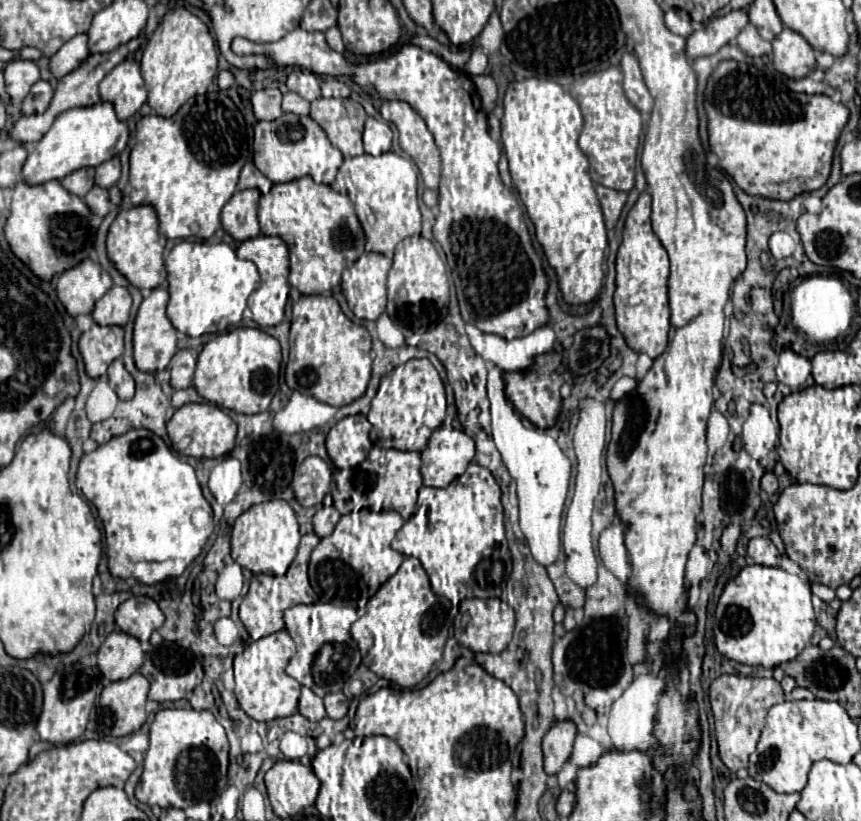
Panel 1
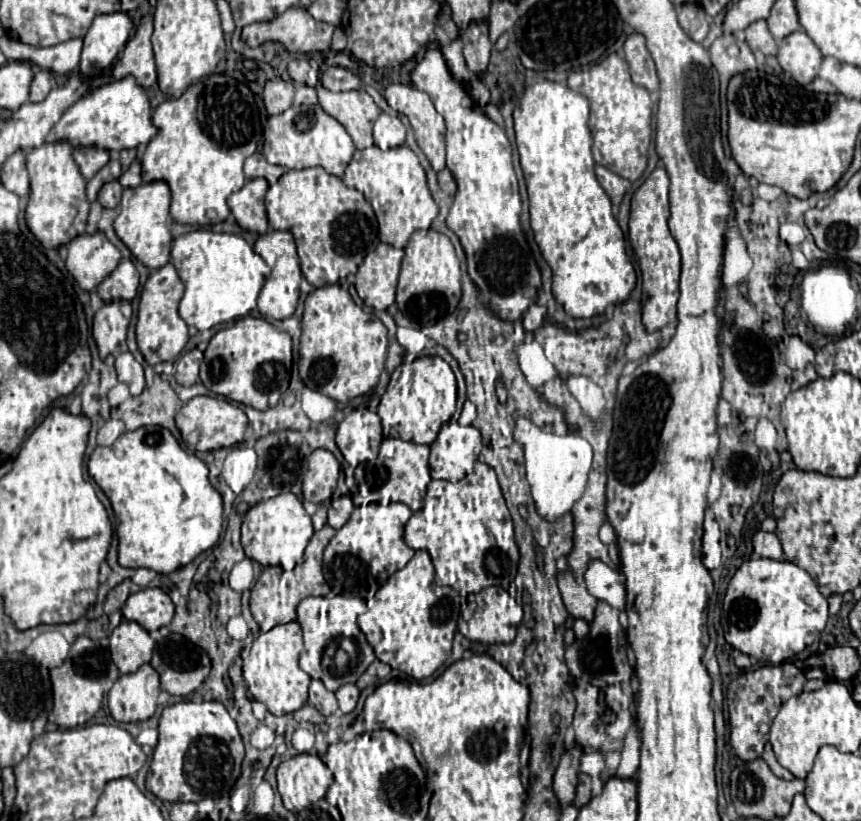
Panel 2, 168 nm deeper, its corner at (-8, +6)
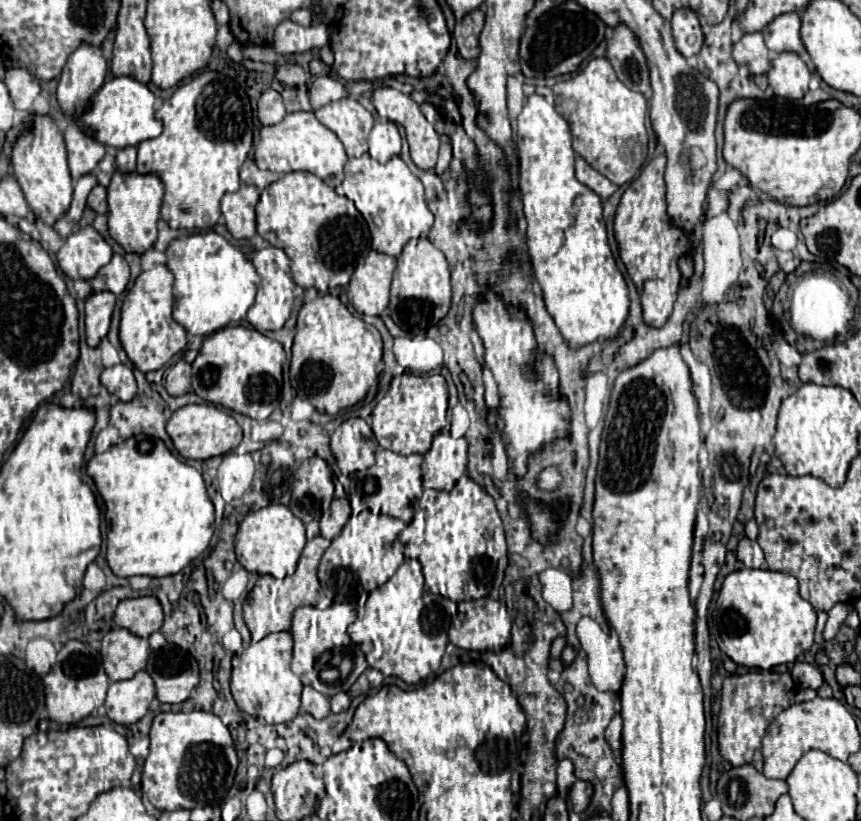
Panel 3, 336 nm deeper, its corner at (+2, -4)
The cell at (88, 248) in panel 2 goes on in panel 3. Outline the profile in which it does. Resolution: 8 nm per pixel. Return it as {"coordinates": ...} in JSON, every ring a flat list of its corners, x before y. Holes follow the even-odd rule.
{"coordinates":[[82,228,68,236,58,250,58,266,70,280,92,280,102,264,112,258,112,248,94,228]]}

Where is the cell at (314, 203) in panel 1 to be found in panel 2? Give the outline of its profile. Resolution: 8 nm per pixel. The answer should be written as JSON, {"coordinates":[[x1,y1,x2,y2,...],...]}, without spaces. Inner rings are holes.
{"coordinates":[[320,166,284,172,280,180,269,186,265,196,265,206,268,222,274,230,292,232,300,256,302,274,316,288,326,284,336,284,340,278,346,278,348,274,356,274,364,256,378,244,378,222,372,206,364,200,362,192,344,186,344,182,338,176,328,174]]}

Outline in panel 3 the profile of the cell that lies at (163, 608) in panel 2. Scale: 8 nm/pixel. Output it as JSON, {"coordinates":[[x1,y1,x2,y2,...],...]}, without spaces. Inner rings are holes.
{"coordinates":[[154,596,122,600,113,616,113,622,120,628,126,628,142,638,148,638,152,632,158,632,162,620,164,620,162,606]]}

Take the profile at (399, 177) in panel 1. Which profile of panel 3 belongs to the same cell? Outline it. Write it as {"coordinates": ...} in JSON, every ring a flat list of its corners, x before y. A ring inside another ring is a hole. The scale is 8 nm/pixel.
{"coordinates":[[368,154,360,158,350,158,344,166,344,172,346,178,335,191,339,195,350,198,356,204,358,212,364,216,368,224,372,236,372,248,376,252,398,256,408,240,428,234,434,216,426,206,424,186,400,160,400,156,390,158,386,164,372,160]]}

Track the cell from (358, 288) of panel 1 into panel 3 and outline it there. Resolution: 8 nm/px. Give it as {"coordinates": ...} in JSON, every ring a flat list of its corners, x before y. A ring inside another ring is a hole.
{"coordinates":[[370,252,364,260,362,266,358,266,350,278,348,284,348,302,354,306,356,312,368,314,368,316,378,316,388,308,388,296,390,296,390,278,396,268,396,258,380,252]]}

